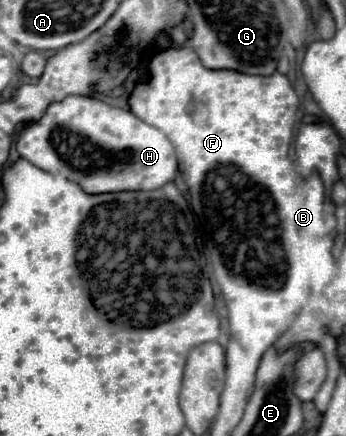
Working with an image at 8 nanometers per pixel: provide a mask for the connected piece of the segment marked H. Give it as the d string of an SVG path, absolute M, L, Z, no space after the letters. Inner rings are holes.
M79 95L53 103L39 123L23 129L17 139L17 151L23 159L49 173L59 171L61 159L61 173L93 195L153 191L173 181L177 173L175 149L159 129L147 125L131 111Z

